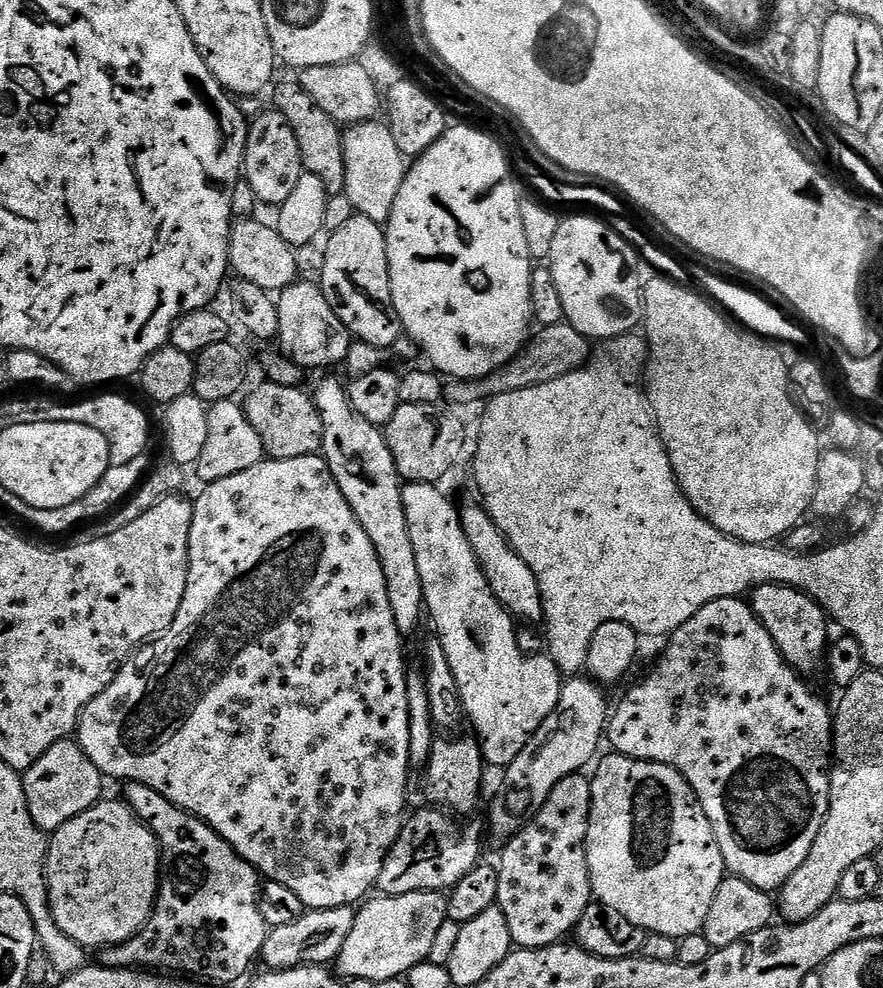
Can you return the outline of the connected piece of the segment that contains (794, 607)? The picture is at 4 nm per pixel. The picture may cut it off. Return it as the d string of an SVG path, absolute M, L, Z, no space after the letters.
M758 584L750 593L750 603L754 614L760 619L762 626L766 626L770 638L774 638L784 660L792 668L801 674L825 671L830 643L830 617L816 599L794 586Z

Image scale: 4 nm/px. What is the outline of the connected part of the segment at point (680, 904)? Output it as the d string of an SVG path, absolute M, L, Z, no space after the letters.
M619 754L611 755L606 757L604 761L601 759L595 765L595 768L597 767L596 776L591 777L592 809L590 810L590 826L586 838L586 858L588 859L590 882L592 883L592 895L599 903L610 906L610 910L618 910L618 914L625 915L630 922L634 922L634 926L644 929L645 933L668 935L676 941L680 941L683 936L701 931L706 922L706 914L710 914L710 902L714 902L714 894L718 894L718 886L724 881L726 875L722 850L718 846L716 835L702 810L700 801L692 793L692 787L684 781L681 772L659 762L635 760L629 756Z

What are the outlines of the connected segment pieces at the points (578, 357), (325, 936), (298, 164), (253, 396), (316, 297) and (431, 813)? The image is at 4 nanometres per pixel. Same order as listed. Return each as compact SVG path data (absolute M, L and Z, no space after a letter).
M567 322L552 324L535 333L524 345L524 349L497 371L478 380L453 381L447 387L446 396L453 405L465 404L473 401L489 401L502 394L514 393L516 390L526 390L530 386L538 386L542 382L554 382L554 378L562 378L566 374L576 372L584 367L593 355L593 341L589 340L574 326Z
M352 906L343 908L313 908L306 910L294 922L287 926L271 929L262 946L259 959L264 960L263 967L268 970L278 968L297 968L303 964L331 965L346 942L346 934L354 926L357 909Z
M277 110L264 112L261 116L251 117L248 126L248 141L244 147L243 177L256 195L261 205L279 206L290 198L291 192L298 187L298 178L305 172L302 151L298 137L290 122Z
M261 383L249 394L248 401L243 401L242 407L250 418L250 424L258 430L258 436L262 438L265 457L281 460L317 455L324 447L324 431L315 399L309 393L307 396L303 387Z
M304 278L279 293L276 301L280 318L279 347L285 356L307 370L313 368L332 368L335 364L343 365L348 358L354 337L348 331L341 318L334 312L334 307L327 301L324 289L319 283L312 284Z
M427 807L413 816L411 813L405 819L400 837L388 851L382 874L378 874L376 879L376 888L383 895L451 890L481 863L479 826L468 824L472 822L457 822L447 811L439 807Z

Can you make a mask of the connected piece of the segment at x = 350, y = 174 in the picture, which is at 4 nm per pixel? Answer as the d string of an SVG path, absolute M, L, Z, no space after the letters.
M380 120L353 124L343 133L343 154L346 170L344 193L355 213L379 225L387 223L408 169L393 132Z

